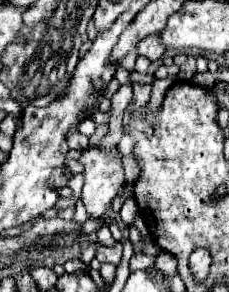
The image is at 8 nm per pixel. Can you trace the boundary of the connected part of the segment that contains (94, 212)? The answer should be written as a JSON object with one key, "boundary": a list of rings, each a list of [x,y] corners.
{"boundary":[[[86,148],[78,162],[84,166],[84,186],[80,196],[82,204],[90,218],[100,220],[108,212],[112,198],[118,194],[118,188],[124,186],[120,152],[116,150],[112,156],[106,156],[100,148]]]}

